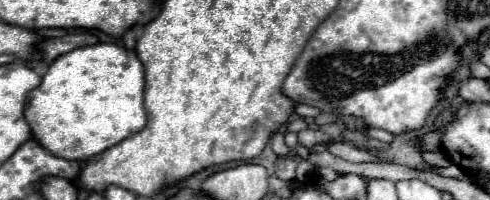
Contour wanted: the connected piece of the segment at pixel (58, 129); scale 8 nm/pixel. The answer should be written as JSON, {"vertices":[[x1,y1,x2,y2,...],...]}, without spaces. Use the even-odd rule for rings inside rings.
{"vertices":[[117,44,83,46,49,64,41,86,29,94,25,118,35,140,51,154,87,160,145,128,143,90,143,64,135,50]]}

